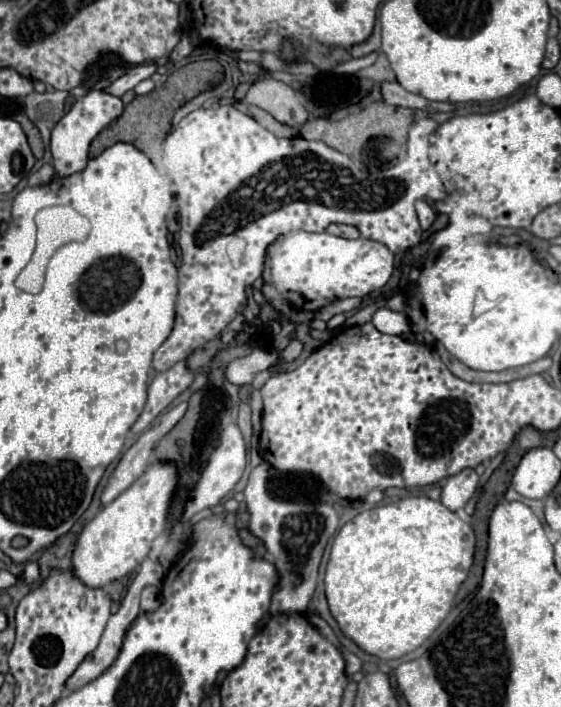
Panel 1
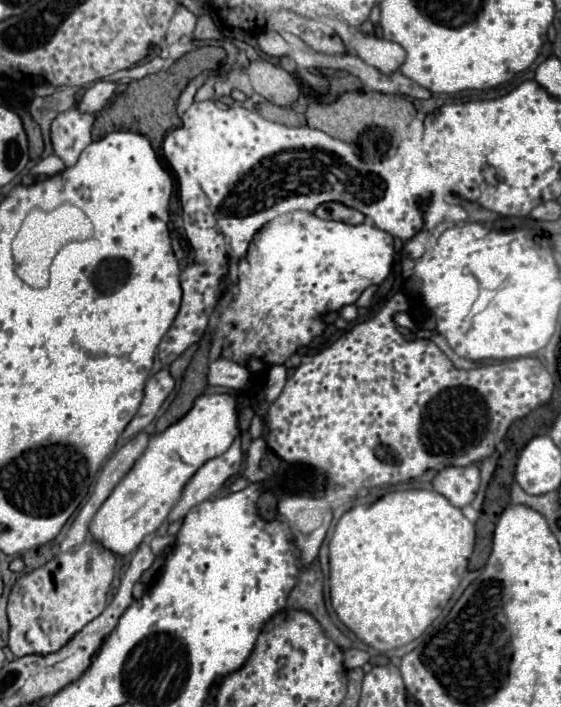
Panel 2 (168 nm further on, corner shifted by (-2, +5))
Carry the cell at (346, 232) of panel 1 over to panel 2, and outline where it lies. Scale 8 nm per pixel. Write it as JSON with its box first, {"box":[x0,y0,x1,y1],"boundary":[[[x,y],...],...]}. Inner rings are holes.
{"box":[315,202,365,224],"boundary":[[[325,202],[325,204],[315,208],[315,214],[319,218],[325,218],[325,220],[341,220],[341,222],[347,222],[347,224],[365,222],[365,216],[359,210],[349,208],[349,206],[341,204],[341,202]]]}

